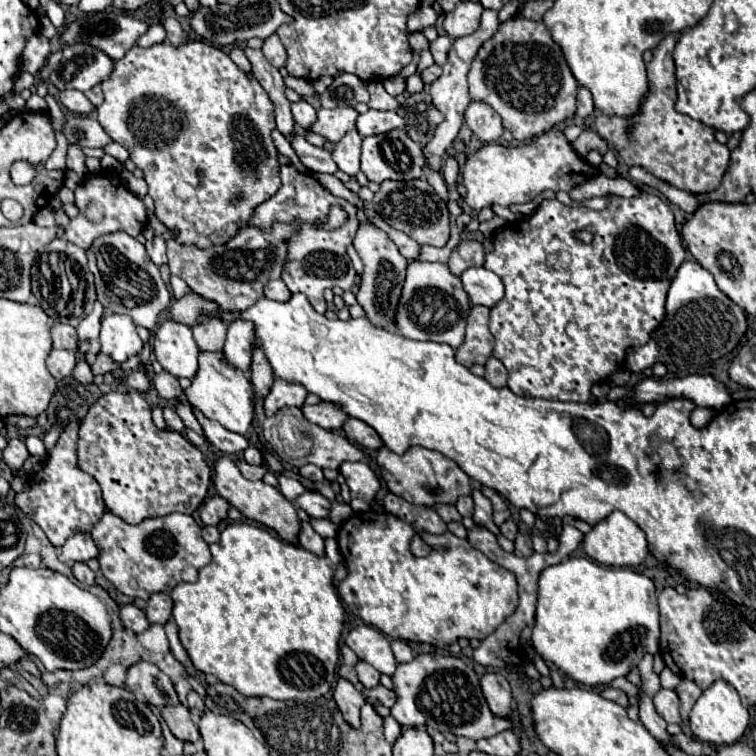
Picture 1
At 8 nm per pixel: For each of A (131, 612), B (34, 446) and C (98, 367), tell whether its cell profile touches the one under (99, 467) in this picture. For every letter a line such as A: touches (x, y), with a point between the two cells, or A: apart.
A: apart
B: apart
C: apart

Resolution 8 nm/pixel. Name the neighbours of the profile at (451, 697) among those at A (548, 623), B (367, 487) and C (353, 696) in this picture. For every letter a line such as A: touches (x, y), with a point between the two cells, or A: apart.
A: apart
B: apart
C: apart

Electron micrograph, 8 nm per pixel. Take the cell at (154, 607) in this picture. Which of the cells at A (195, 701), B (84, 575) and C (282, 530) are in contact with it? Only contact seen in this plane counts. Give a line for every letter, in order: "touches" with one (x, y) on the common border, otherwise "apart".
A: apart
B: apart
C: apart

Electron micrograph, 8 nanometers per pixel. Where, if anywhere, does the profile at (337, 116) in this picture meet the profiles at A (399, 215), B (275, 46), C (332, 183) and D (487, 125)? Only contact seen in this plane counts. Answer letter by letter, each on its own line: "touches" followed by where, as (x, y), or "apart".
A: apart
B: apart
C: apart
D: apart

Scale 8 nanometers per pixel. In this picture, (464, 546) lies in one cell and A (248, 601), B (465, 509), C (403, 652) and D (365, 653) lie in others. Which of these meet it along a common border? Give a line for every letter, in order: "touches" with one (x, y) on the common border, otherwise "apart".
A: touches (340, 597)
B: apart
C: touches (400, 639)
D: touches (379, 629)

